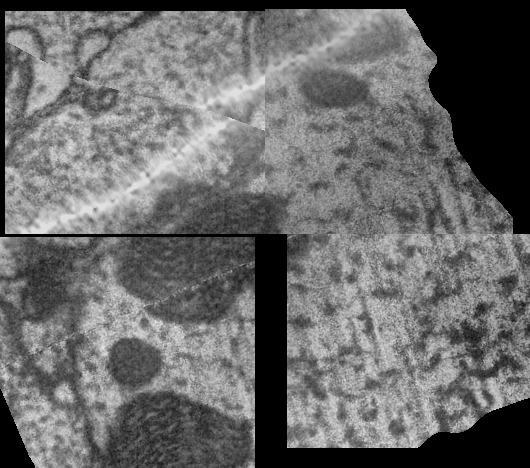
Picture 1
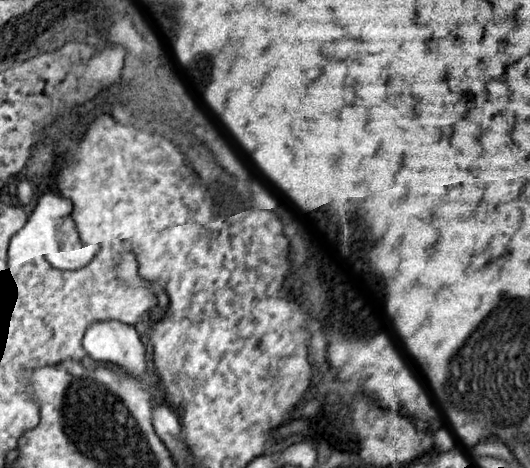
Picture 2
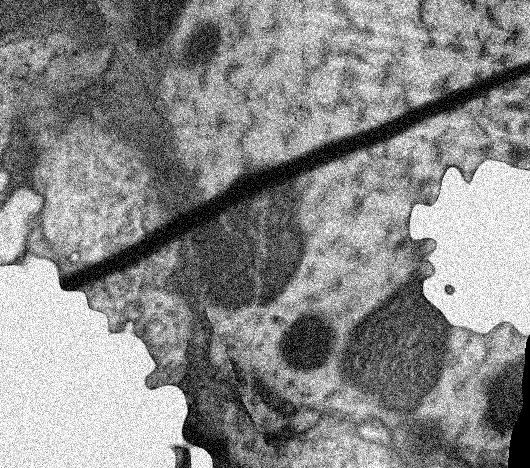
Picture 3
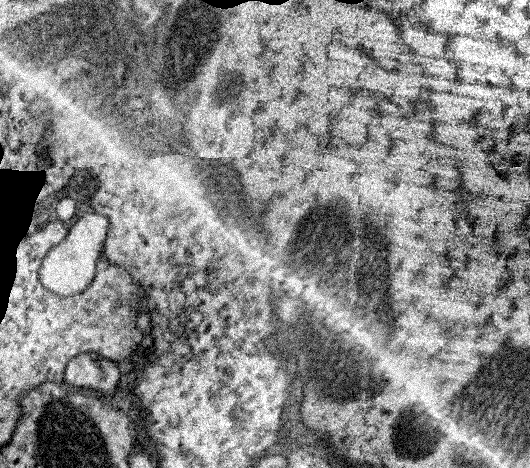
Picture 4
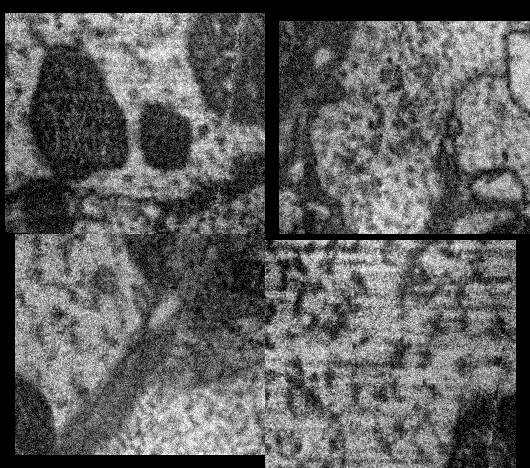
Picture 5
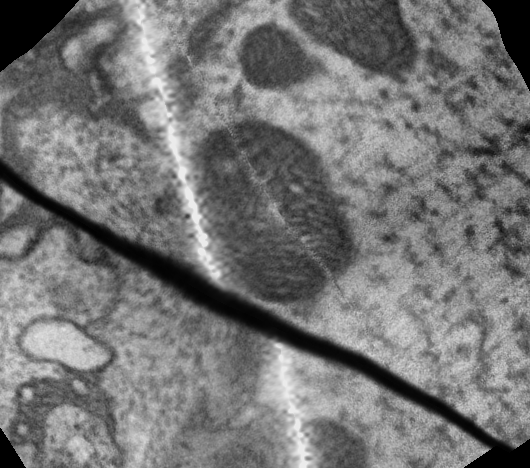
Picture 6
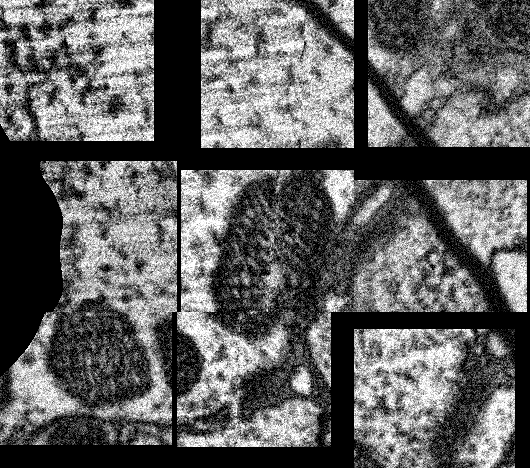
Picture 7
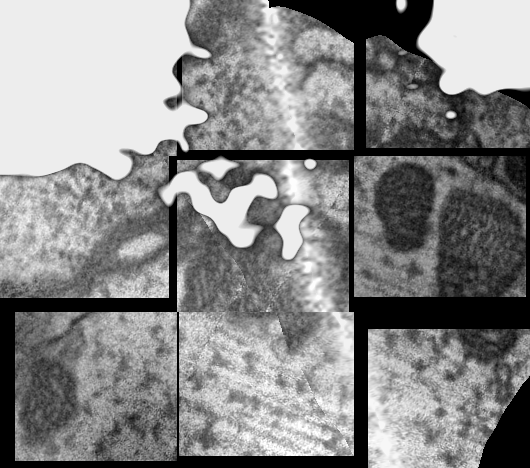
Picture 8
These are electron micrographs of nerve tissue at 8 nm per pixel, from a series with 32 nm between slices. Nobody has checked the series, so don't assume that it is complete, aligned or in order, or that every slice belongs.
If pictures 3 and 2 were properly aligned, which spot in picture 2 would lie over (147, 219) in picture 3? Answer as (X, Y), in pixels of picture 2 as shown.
(187, 197)

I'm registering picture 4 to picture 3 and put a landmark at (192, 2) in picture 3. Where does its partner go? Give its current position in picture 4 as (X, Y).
(217, 49)

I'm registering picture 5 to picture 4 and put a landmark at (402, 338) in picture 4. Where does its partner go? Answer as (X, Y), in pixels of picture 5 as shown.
(181, 61)

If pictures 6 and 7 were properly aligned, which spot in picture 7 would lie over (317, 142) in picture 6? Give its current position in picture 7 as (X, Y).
(208, 305)

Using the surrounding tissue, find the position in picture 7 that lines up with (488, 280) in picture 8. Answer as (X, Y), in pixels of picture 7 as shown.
(72, 325)

